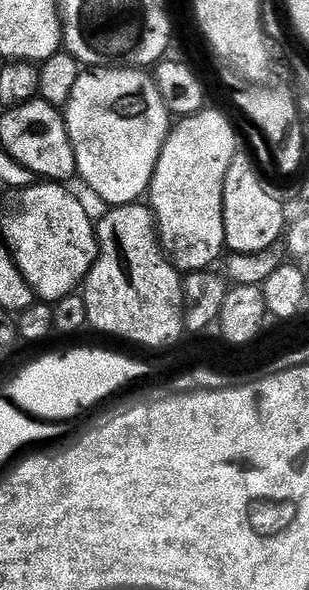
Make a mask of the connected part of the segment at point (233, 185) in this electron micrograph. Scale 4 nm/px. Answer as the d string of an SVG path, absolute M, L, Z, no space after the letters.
M239 150L232 158L232 166L228 166L228 174L224 178L224 234L226 248L231 253L256 254L269 252L274 244L283 239L288 227L288 215L282 200L274 192L266 189L258 168L246 150Z

